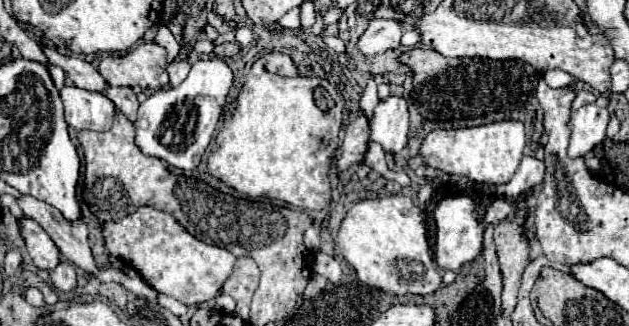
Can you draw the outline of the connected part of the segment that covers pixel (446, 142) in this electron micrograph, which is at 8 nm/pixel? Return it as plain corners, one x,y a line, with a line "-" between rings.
502,120
478,128
462,128
462,130
434,130
430,132
420,148
420,156
424,164
438,168
446,174
466,176
480,184
506,184
512,180
520,160
522,150
526,146
526,134
522,122

